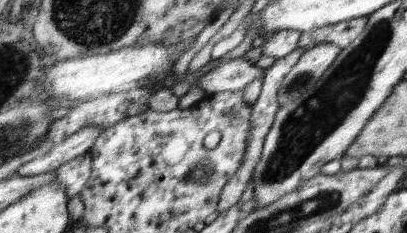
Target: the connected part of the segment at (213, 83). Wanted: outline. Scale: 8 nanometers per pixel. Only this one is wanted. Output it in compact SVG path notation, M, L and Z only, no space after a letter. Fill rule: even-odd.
M241 57L212 67L197 79L197 84L207 94L212 94L224 90L244 90L248 84L263 77L264 69L257 67L253 61Z

